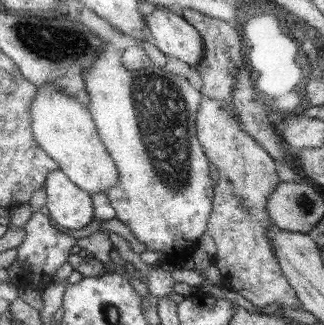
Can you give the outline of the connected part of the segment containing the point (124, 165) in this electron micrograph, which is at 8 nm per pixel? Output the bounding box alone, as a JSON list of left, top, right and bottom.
[83,40,214,269]

